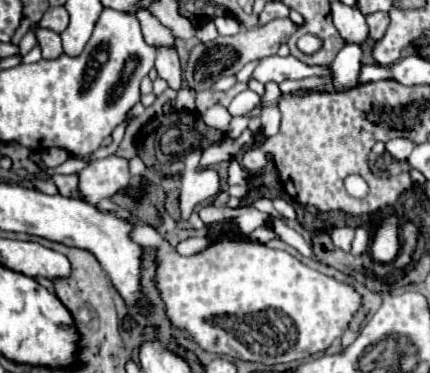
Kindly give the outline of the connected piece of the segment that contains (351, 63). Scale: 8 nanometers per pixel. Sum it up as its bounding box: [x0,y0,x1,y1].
[331,43,361,89]

